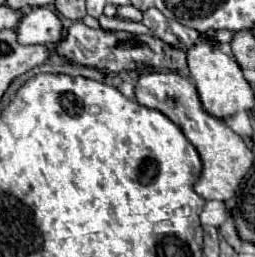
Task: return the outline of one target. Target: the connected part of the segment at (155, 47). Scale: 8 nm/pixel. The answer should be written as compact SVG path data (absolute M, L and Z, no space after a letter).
M75 22L69 26L69 32L63 40L55 44L55 52L75 64L81 66L91 66L99 70L111 70L111 72L121 72L121 70L133 70L133 62L137 66L151 66L151 68L161 68L161 70L179 70L185 64L185 52L177 50L169 44L163 44L157 36L151 34L131 34L131 32L111 32L103 28L89 28L83 22Z

